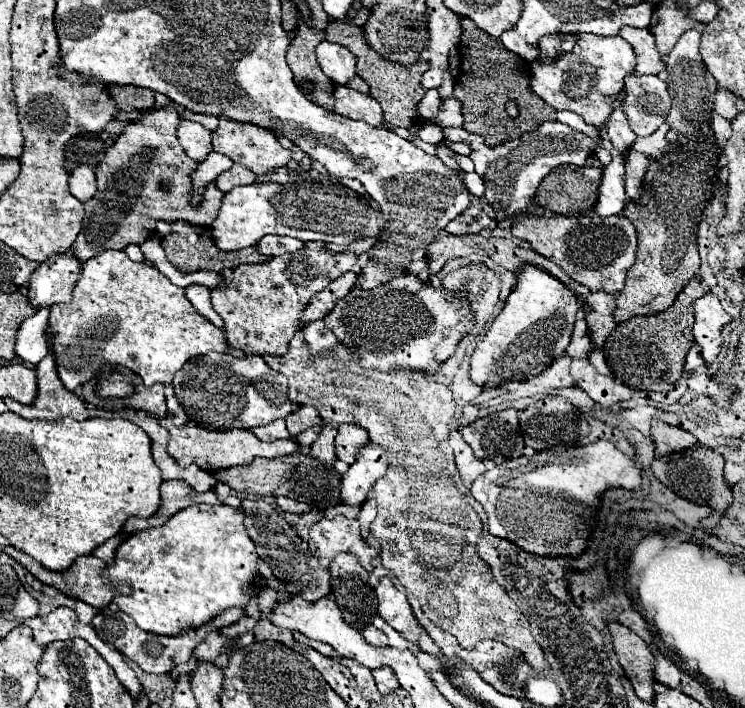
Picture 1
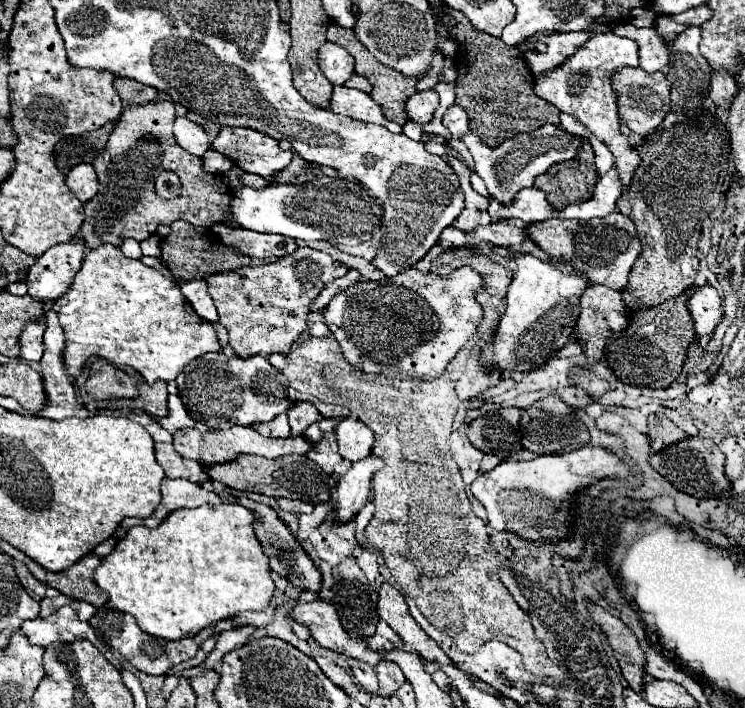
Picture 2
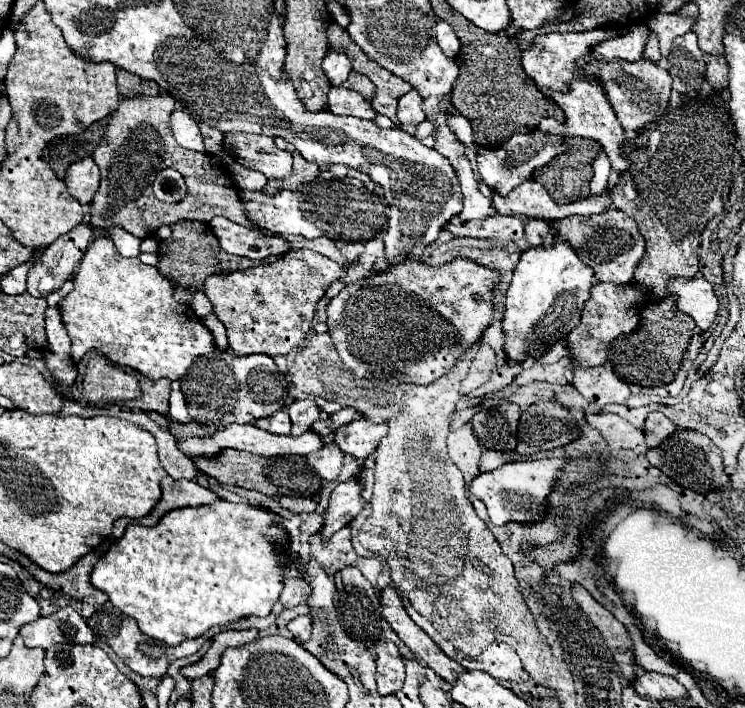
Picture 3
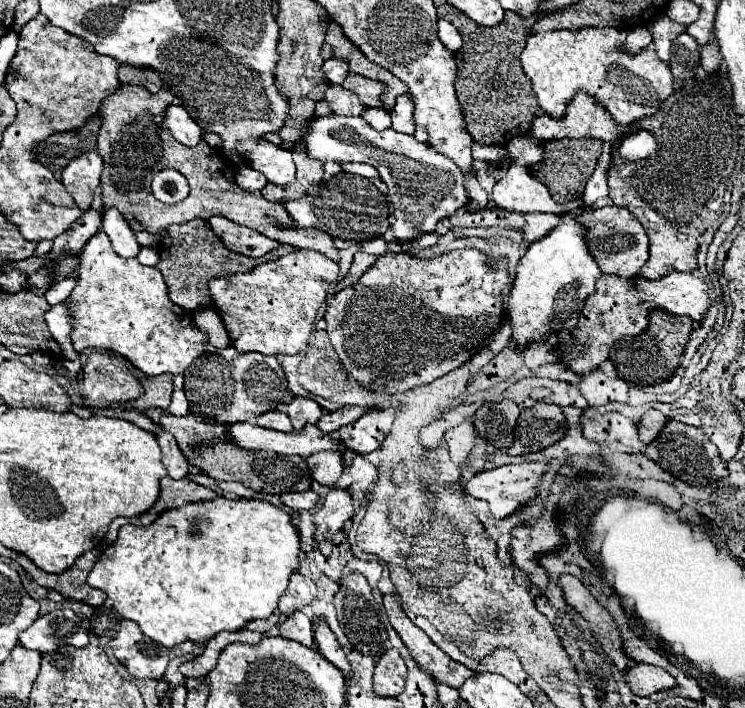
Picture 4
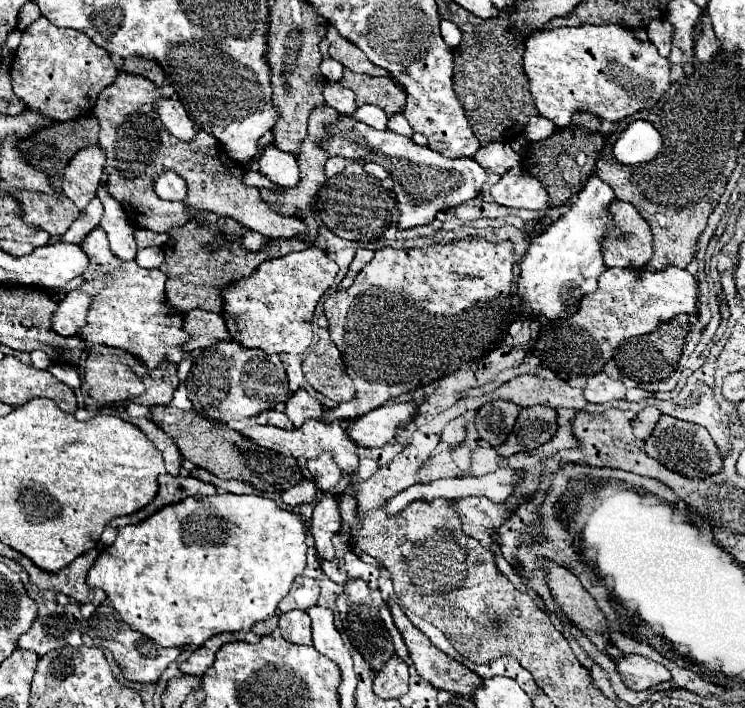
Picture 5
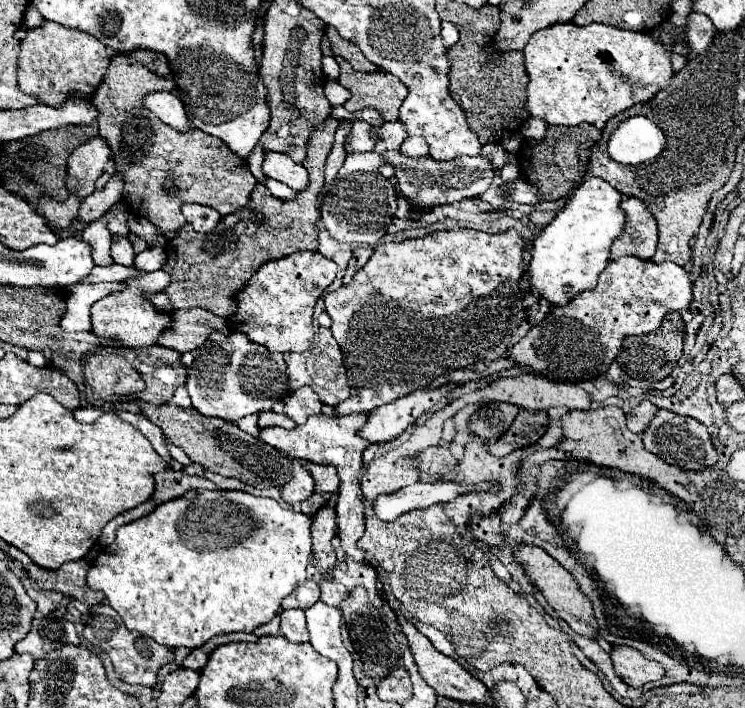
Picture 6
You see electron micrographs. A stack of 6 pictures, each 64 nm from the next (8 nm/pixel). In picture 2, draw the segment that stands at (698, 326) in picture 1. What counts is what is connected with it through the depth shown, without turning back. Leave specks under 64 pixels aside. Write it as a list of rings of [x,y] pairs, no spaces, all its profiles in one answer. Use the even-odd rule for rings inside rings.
[[[710,284],[704,286],[692,286],[692,294],[688,298],[688,310],[694,318],[696,324],[696,334],[698,336],[710,336],[716,324],[722,320],[722,302]]]

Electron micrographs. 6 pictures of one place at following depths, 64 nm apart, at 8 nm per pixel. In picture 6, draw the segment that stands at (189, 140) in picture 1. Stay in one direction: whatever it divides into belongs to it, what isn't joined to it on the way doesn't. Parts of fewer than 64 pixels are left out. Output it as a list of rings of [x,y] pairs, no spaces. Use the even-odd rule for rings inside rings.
[[[148,92],[142,100],[144,100],[144,108],[154,112],[164,124],[180,132],[190,128],[184,106],[174,92]]]

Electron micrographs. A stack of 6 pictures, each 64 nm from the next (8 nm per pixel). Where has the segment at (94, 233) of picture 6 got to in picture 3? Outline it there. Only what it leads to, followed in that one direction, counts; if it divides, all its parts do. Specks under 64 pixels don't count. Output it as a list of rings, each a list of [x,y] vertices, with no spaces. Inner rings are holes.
[[[100,236],[92,240],[84,258],[78,264],[78,270],[72,282],[74,282],[74,290],[58,304],[58,308],[62,312],[62,320],[72,340],[72,358],[76,362],[88,350],[96,348],[112,362],[130,366],[152,380],[156,378],[176,380],[184,376],[186,368],[198,356],[204,356],[216,350],[210,330],[200,322],[194,310],[190,310],[190,306],[186,304],[178,304],[172,298],[170,280],[164,278],[154,266],[142,264],[138,258],[120,256],[108,236]]]

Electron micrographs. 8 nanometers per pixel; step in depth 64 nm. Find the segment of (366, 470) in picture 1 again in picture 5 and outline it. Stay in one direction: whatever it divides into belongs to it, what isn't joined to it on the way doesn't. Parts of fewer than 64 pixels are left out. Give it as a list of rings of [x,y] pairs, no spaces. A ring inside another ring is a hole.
[[[326,494],[314,508],[310,520],[310,536],[314,538],[314,548],[320,560],[332,560],[334,546],[332,536],[340,530],[340,514],[336,508],[336,496]]]

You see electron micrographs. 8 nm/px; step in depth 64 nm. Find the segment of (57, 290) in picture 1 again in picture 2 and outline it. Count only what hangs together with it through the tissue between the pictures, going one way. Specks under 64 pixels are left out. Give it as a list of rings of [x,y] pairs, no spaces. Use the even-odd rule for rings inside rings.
[[[80,236],[48,248],[40,258],[36,258],[36,264],[28,270],[28,294],[34,300],[42,302],[58,300],[60,296],[64,296],[86,254],[86,242]]]

